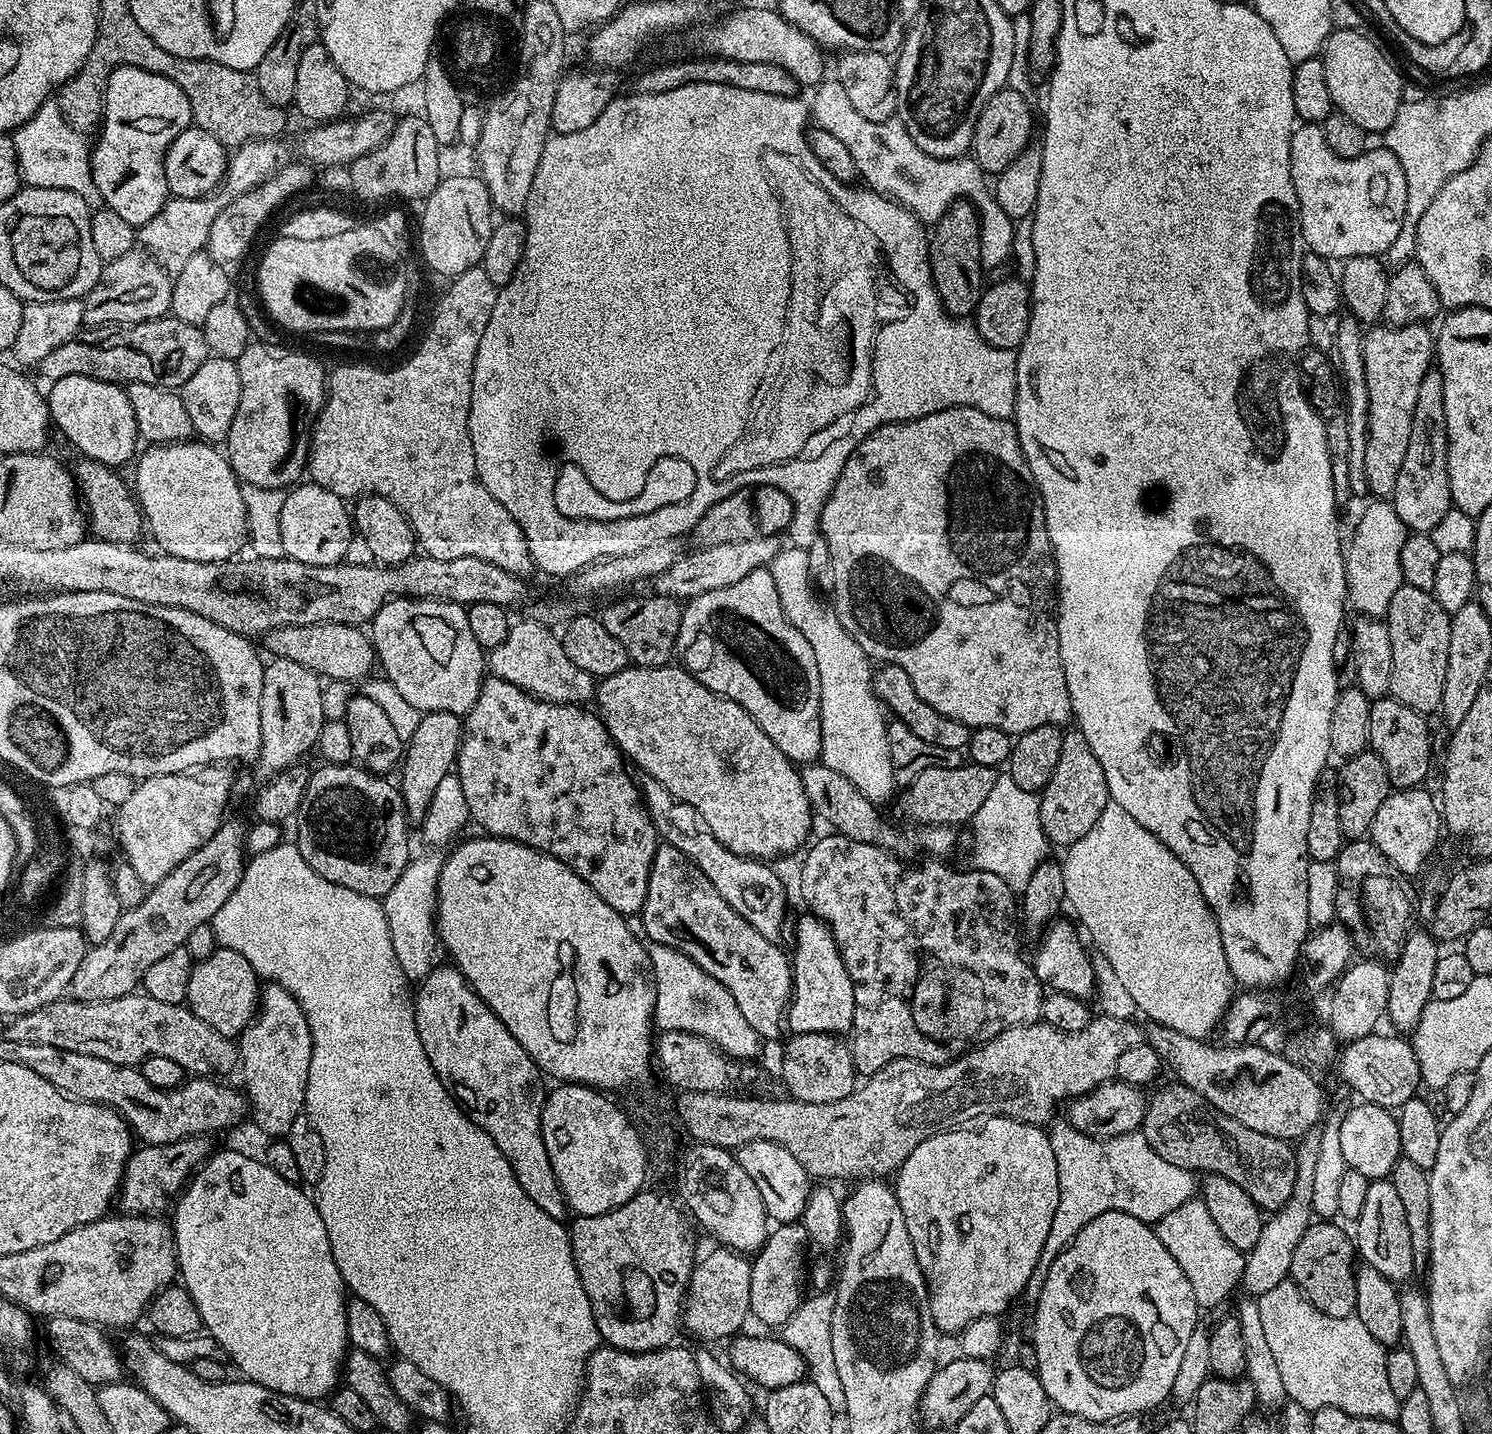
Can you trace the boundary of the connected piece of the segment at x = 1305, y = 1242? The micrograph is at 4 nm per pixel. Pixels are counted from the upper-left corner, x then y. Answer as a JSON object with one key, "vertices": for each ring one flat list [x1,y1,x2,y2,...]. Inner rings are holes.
{"vertices":[[1312,1222,1301,1242,1295,1247,1290,1279,1304,1291,1306,1299,1322,1314,1330,1314,1334,1318,1350,1316,1356,1310,1356,1270,1358,1253,1354,1240,1339,1228,1336,1222]]}

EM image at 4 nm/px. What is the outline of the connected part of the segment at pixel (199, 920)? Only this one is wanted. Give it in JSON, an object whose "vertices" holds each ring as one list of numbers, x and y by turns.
{"vertices":[[225,819,220,825,220,829,207,840,194,854,187,856,183,862,174,869,170,874,166,874,166,878,162,878,162,882,151,885,147,889,145,898,142,902,138,902,138,906,133,908,125,908,121,911,118,918,118,926,114,926,113,932,110,933,110,938,106,938,106,942,101,944,93,944,85,951,82,962,78,966,78,970,74,970,74,978,70,985,70,996,73,1000,82,1000,85,1004,93,1004,99,1000,113,1000,114,998,122,998,123,996,131,996,141,987,146,970,150,970,150,966,154,966,154,962,159,962,161,958,166,958,166,954,170,954,170,950,175,948,183,948,186,938,190,938,190,934,203,924,209,923,214,918,214,914,218,914,218,910,222,910,222,902,226,902,226,898,230,898,230,894,234,894,234,890,238,886,238,882,242,878,246,867,246,824,240,820]]}

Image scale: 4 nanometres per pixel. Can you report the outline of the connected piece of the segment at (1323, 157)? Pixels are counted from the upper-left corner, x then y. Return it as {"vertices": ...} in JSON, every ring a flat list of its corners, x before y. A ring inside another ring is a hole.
{"vertices":[[1304,122,1293,131,1290,174,1307,251,1329,262,1343,262,1359,256,1383,257,1390,250,1406,214,1406,174,1389,148,1375,148,1358,158,1338,158,1326,146,1320,124]]}

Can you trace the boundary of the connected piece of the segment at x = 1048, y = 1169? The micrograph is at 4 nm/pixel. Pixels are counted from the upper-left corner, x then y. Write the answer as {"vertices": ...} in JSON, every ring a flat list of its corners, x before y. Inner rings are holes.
{"vertices":[[989,1116,975,1126,961,1126,950,1132,940,1132,937,1136,926,1138,906,1162,895,1173,894,1191,898,1204,902,1208,902,1215,906,1222,906,1230,913,1243,914,1254,917,1256,918,1266,924,1275,928,1286,928,1304,932,1311,933,1320,941,1333,953,1332,959,1334,970,1322,987,1316,999,1317,1012,1304,1015,1296,1023,1293,1026,1282,1038,1263,1038,1256,1042,1246,1046,1246,1046,1234,1050,1234,1050,1222,1054,1222,1054,1210,1058,1210,1058,1162,1054,1158,1054,1149,1050,1147,1048,1132,1041,1125,1027,1124,1021,1120,1012,1120,1008,1116]]}

